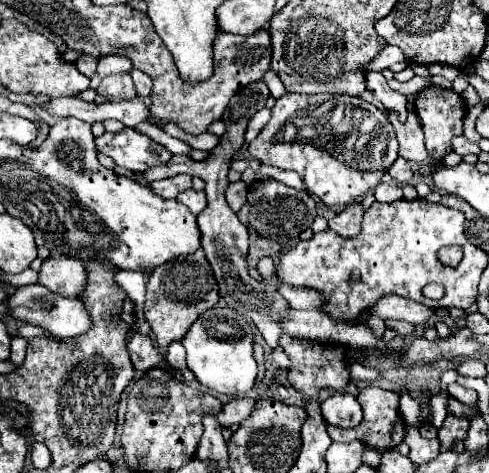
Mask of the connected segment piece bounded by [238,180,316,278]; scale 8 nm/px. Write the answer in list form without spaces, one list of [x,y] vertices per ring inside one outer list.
[[[258,180],[248,186],[248,200],[238,212],[240,222],[250,232],[250,250],[248,250],[248,266],[250,274],[256,276],[256,264],[260,258],[270,256],[276,258],[278,252],[290,250],[300,238],[300,232],[310,228],[310,224],[316,218],[316,202],[308,192],[298,192],[294,188],[288,188],[286,184],[278,180]]]

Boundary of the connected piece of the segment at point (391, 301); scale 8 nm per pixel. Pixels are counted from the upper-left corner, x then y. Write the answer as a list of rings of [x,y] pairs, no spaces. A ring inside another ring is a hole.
[[[388,296],[388,298],[380,298],[380,302],[376,306],[372,306],[370,310],[372,314],[380,316],[380,318],[396,318],[396,320],[406,320],[414,326],[418,324],[426,324],[432,316],[434,316],[434,310],[420,304],[420,302],[414,302],[414,300],[406,300],[406,298],[400,298],[400,296]]]

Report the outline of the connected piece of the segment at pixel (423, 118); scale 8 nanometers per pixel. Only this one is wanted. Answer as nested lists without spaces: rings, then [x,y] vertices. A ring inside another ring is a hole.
[[[434,84],[418,92],[414,100],[418,112],[426,150],[440,158],[450,152],[450,140],[462,134],[462,120],[466,116],[466,102],[454,90],[444,90]]]

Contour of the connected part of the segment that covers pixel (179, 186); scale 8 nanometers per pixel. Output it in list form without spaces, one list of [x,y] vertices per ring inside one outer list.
[[[178,174],[172,178],[164,178],[164,180],[156,180],[150,184],[152,192],[156,192],[162,198],[176,198],[180,192],[192,188],[192,176],[188,174]]]

